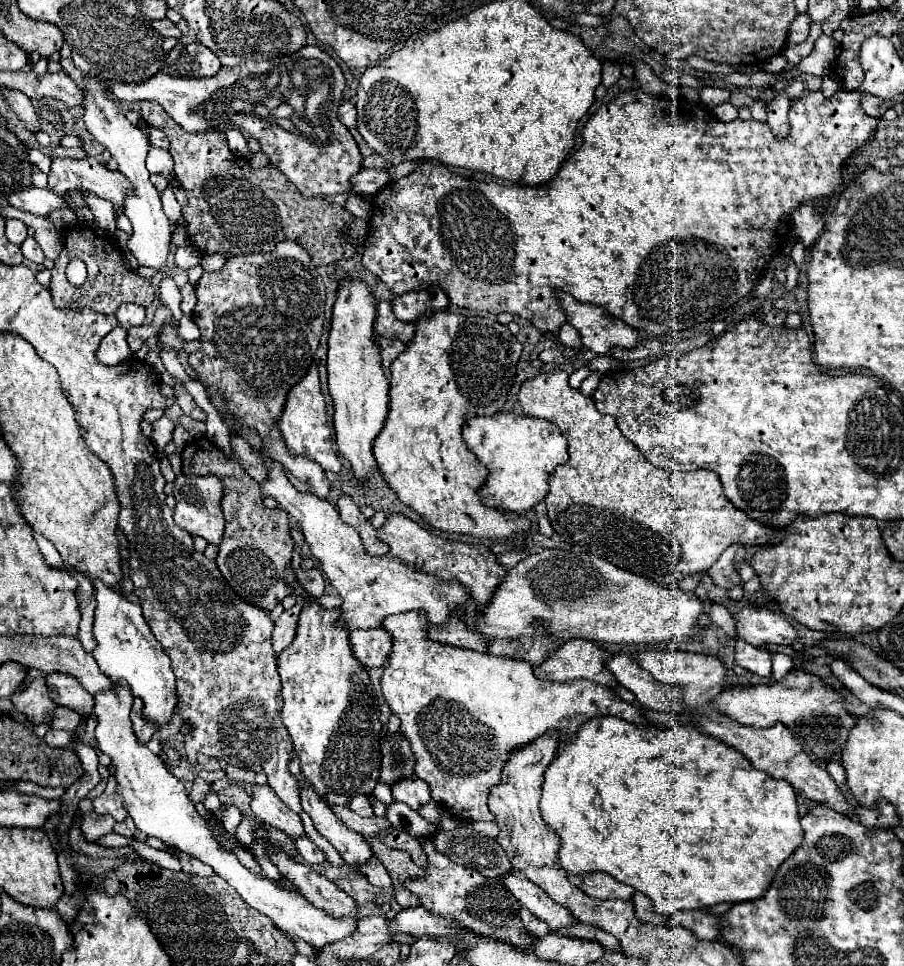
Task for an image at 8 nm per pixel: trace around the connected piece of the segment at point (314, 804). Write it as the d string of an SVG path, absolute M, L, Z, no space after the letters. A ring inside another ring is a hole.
M311 784L301 786L301 804L303 804L303 810L313 818L319 834L337 848L345 864L351 864L351 866L357 862L363 864L371 858L373 852L369 844L363 840L363 836L353 830L347 830L347 826L341 826L341 822L337 822L337 818L333 818L333 812L325 806L323 798L315 794Z

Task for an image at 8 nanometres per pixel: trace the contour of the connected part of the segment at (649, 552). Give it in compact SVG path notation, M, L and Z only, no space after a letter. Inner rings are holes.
M563 370L545 372L525 380L517 394L519 404L527 416L545 418L557 424L569 442L569 462L559 466L549 478L549 492L545 498L549 522L565 542L581 546L585 552L605 558L617 568L669 588L679 584L685 576L707 572L709 566L731 544L767 546L779 544L781 538L785 538L783 530L761 526L747 514L741 514L741 510L733 508L733 504L723 496L719 476L711 470L675 474L645 462L641 452L621 434L615 418L597 412L593 400L583 396L579 390L569 388L567 380L569 376Z

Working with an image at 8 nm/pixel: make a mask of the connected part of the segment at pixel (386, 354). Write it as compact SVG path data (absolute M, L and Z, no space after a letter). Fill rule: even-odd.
M377 336L377 344L381 346L381 358L383 358L382 367L387 370L391 366L393 360L405 350L405 344L393 338Z

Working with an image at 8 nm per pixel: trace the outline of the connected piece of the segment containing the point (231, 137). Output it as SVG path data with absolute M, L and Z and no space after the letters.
M231 128L225 132L227 142L231 152L239 154L239 156L249 156L249 148L247 148L247 140L243 138L243 134L237 128Z

